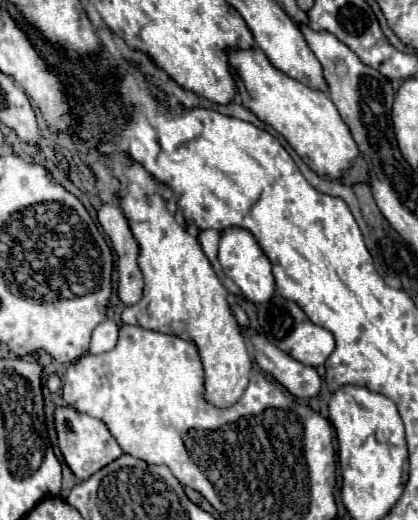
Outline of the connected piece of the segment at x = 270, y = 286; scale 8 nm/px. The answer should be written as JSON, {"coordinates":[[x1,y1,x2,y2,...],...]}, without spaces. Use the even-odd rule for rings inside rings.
{"coordinates":[[226,228,222,232,220,250,218,250,218,262,222,266,222,272,232,278,242,294,252,302,266,302,274,294,274,276,272,276,272,264,264,250,258,246,254,234,246,228]]}

